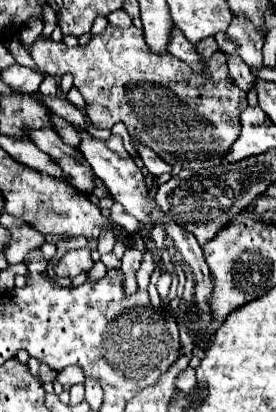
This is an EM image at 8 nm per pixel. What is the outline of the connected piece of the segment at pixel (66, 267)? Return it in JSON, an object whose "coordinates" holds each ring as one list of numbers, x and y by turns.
{"coordinates":[[74,249,74,251,68,251,54,267,54,273,56,275,62,275,62,277,76,277,80,275,82,271,90,271,94,265,92,257,90,257,90,249]]}

